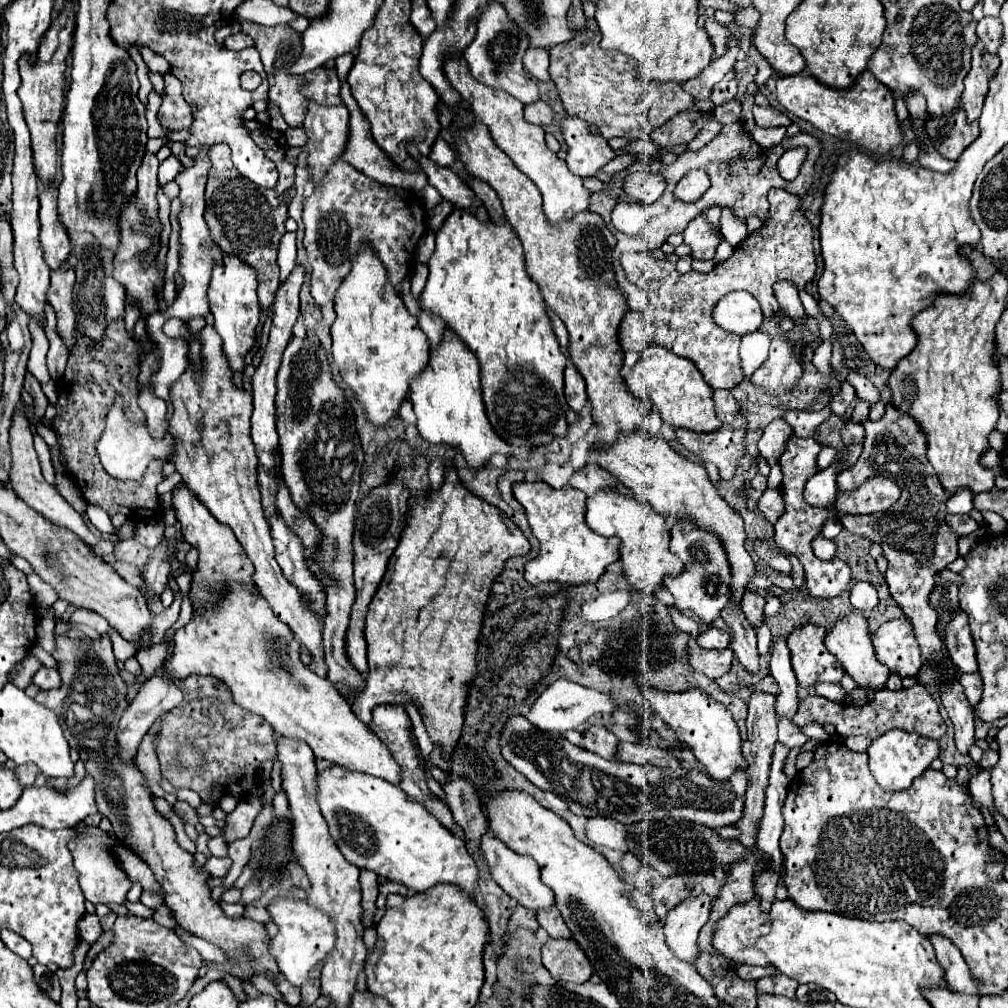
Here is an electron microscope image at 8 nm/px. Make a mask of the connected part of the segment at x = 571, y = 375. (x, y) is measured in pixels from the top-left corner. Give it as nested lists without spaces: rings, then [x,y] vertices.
[[[572,364],[566,366],[566,372],[564,372],[564,390],[566,390],[568,406],[574,412],[580,412],[584,408],[584,404],[588,402],[588,396],[586,396],[584,378]]]

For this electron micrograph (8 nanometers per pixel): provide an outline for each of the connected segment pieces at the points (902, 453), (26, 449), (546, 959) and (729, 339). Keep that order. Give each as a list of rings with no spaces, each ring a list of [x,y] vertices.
[[[888,404],[884,416],[878,422],[866,420],[864,428],[864,450],[858,462],[838,476],[838,488],[856,490],[866,478],[874,474],[886,474],[886,478],[894,478],[898,486],[902,486],[902,496],[898,498],[898,502],[894,502],[890,510],[842,518],[842,526],[852,534],[860,534],[882,546],[884,556],[888,558],[886,584],[890,588],[890,594],[912,620],[922,660],[930,662],[940,652],[940,642],[934,634],[936,612],[930,608],[928,596],[936,584],[936,574],[958,558],[958,536],[950,534],[950,528],[944,522],[948,514],[948,496],[942,490],[942,484],[938,482],[938,476],[934,474],[934,468],[926,458],[926,438],[912,418],[906,418],[906,414],[898,414],[898,410]]]
[[[22,402],[18,404],[16,412],[14,412],[14,420],[12,420],[12,428],[10,428],[10,448],[12,448],[12,472],[10,472],[10,482],[12,482],[12,488],[14,492],[30,506],[34,508],[36,512],[40,512],[46,520],[50,520],[52,524],[60,526],[60,528],[66,528],[70,532],[74,532],[78,538],[82,538],[90,548],[102,548],[102,556],[110,556],[112,554],[112,546],[110,546],[110,540],[104,540],[100,536],[94,536],[84,518],[60,496],[60,492],[50,486],[44,476],[42,476],[42,468],[40,468],[40,460],[38,460],[38,454],[34,450],[34,442],[32,442],[32,432],[30,432],[30,422],[28,418],[22,418],[22,414],[18,414],[18,410],[22,410]]]
[[[548,940],[542,946],[542,964],[558,982],[584,984],[592,976],[592,966],[576,942]]]
[[[772,188],[768,196],[770,222],[766,222],[760,230],[750,234],[728,260],[716,264],[714,270],[708,274],[698,274],[694,270],[690,270],[688,274],[680,274],[674,262],[654,260],[646,252],[622,254],[620,264],[628,280],[634,286],[638,286],[650,300],[644,312],[628,310],[624,314],[618,334],[620,346],[624,350],[634,350],[640,354],[650,344],[662,344],[674,354],[692,360],[696,368],[702,372],[704,380],[714,390],[732,390],[742,382],[738,356],[741,337],[720,330],[714,324],[712,320],[714,304],[728,292],[746,290],[754,298],[758,298],[765,317],[772,317],[773,314],[776,316],[780,310],[772,286],[778,280],[792,280],[796,288],[804,288],[806,282],[810,282],[816,272],[812,226],[800,210],[798,196],[786,192],[784,188]]]

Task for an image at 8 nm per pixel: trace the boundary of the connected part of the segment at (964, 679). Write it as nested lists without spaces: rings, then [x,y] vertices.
[[[962,674],[960,684],[964,686],[968,702],[972,706],[976,706],[980,702],[980,696],[982,696],[982,678],[980,678],[980,674]]]

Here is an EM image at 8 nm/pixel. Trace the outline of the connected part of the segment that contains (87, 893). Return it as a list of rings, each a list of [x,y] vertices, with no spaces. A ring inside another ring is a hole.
[[[80,822],[76,828],[80,830],[80,836],[70,840],[70,850],[74,854],[74,866],[80,872],[80,888],[84,898],[92,904],[124,904],[132,882],[126,878],[126,874],[122,874],[122,870],[118,870],[118,866],[114,866],[114,858],[110,858],[112,838],[100,828],[90,828],[84,822]]]

